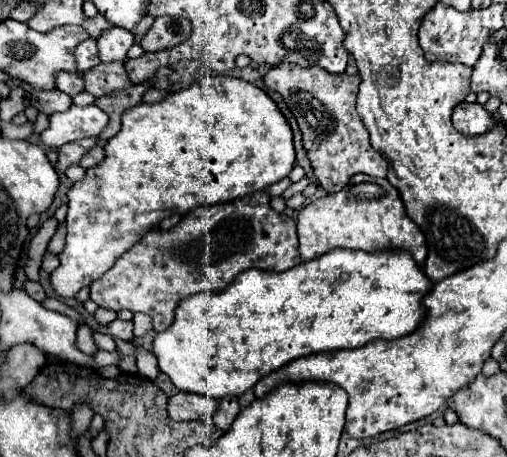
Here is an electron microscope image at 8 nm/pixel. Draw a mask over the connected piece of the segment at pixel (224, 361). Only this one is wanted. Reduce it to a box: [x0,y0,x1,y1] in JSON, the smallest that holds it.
[152,248,432,400]

